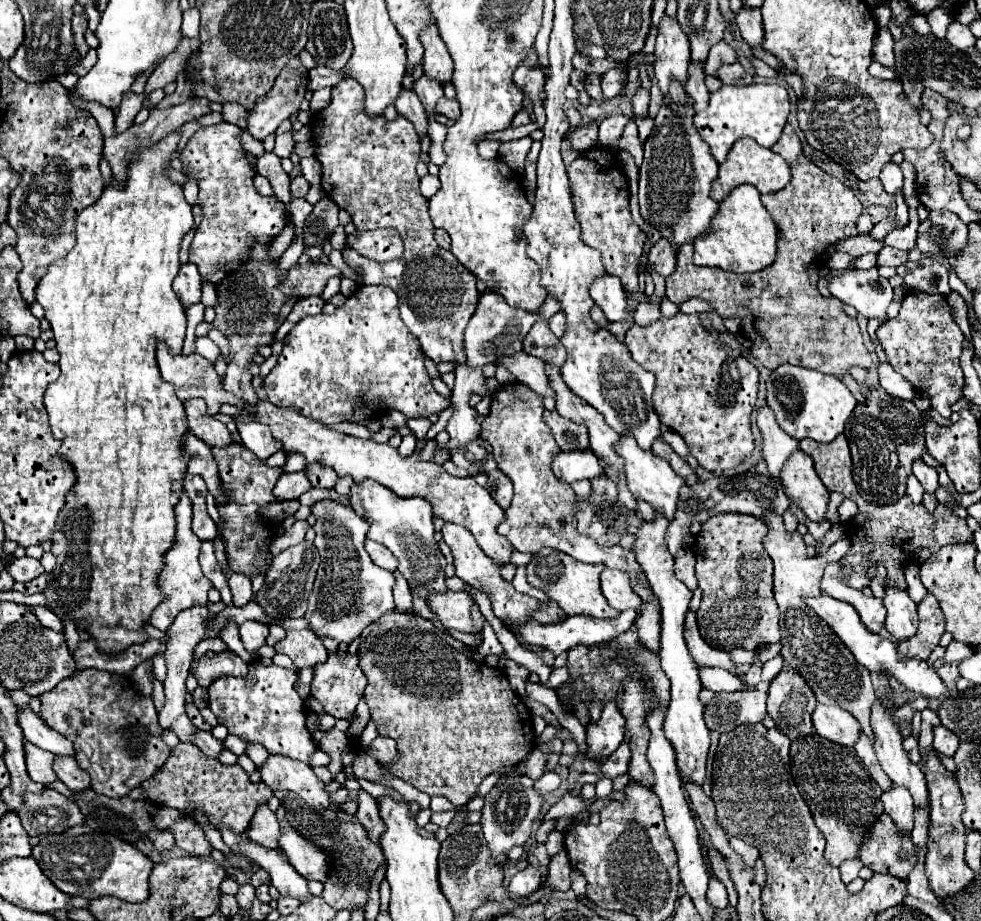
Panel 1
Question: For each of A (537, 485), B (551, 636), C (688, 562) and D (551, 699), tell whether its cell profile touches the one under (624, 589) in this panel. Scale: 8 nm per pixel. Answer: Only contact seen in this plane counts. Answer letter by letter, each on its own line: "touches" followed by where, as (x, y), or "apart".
A: touches (629, 579)
B: touches (629, 608)
C: apart
D: apart

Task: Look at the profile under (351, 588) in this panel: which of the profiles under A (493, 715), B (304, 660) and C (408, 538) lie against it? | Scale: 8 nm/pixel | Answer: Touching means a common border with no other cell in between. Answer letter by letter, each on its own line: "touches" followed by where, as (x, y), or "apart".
A: touches (374, 621)
B: touches (315, 632)
C: touches (362, 518)

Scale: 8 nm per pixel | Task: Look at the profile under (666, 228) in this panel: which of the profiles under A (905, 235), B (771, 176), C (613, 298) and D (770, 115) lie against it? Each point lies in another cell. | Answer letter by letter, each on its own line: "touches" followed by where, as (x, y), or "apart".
A: apart
B: touches (712, 185)
C: apart
D: touches (703, 140)

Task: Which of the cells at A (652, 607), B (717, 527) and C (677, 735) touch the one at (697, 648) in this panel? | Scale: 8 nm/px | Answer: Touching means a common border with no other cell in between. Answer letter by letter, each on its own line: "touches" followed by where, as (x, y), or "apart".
A: apart
B: touches (704, 639)
C: touches (686, 643)

